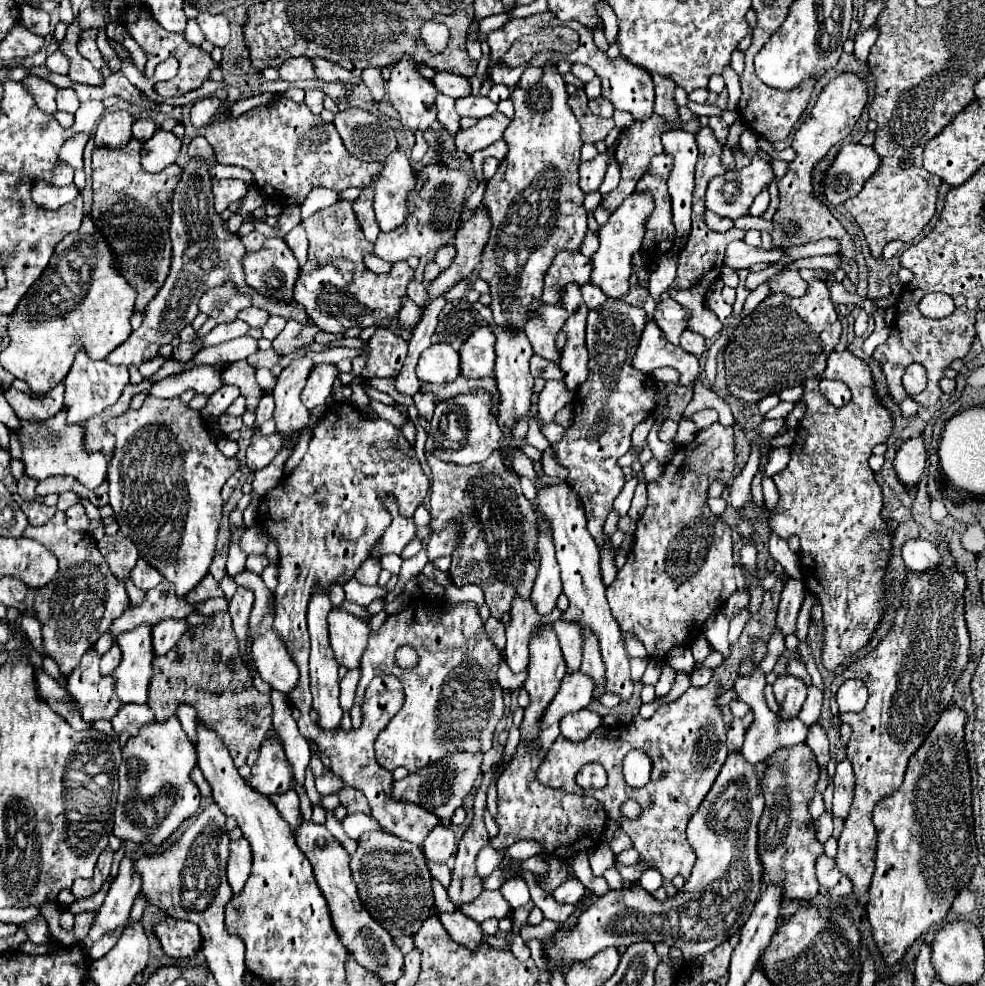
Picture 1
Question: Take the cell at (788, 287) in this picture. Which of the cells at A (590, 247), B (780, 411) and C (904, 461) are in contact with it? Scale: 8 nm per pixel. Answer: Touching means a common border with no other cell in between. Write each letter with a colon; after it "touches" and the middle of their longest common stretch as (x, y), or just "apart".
A: apart
B: apart
C: apart

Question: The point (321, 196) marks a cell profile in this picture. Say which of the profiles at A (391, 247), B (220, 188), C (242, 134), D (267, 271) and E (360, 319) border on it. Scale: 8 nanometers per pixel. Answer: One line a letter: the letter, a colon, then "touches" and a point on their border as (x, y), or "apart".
A: apart
B: apart
C: touches (319, 187)
D: apart
E: touches (318, 210)

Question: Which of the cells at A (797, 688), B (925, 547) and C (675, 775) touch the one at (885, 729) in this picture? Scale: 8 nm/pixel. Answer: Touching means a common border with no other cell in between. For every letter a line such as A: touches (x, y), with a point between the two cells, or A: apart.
A: apart
B: touches (926, 571)
C: apart

